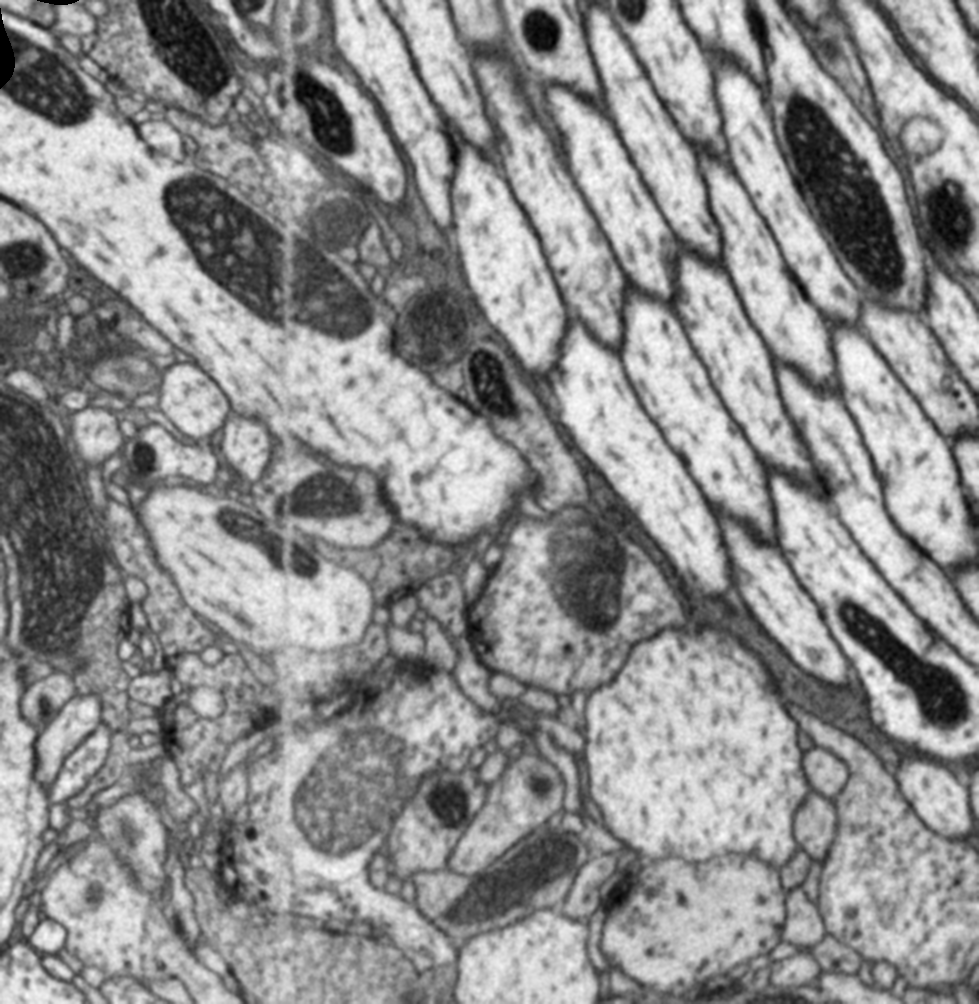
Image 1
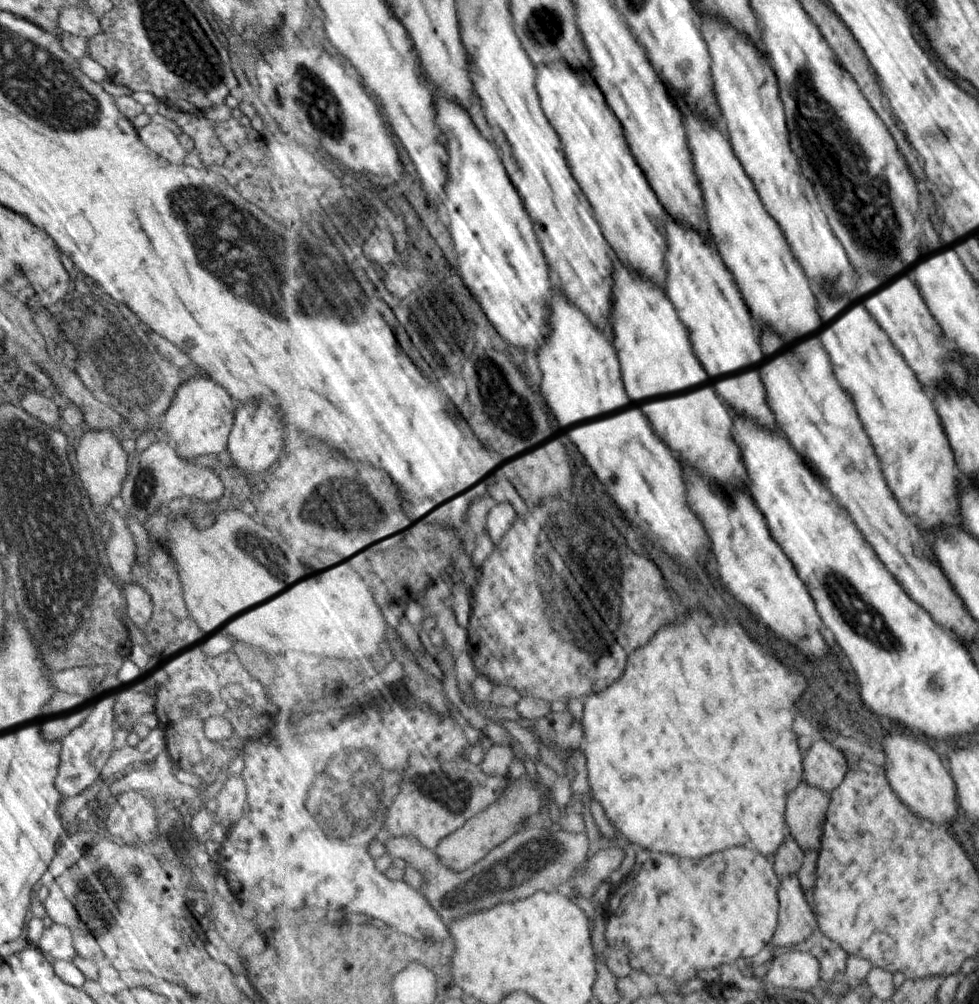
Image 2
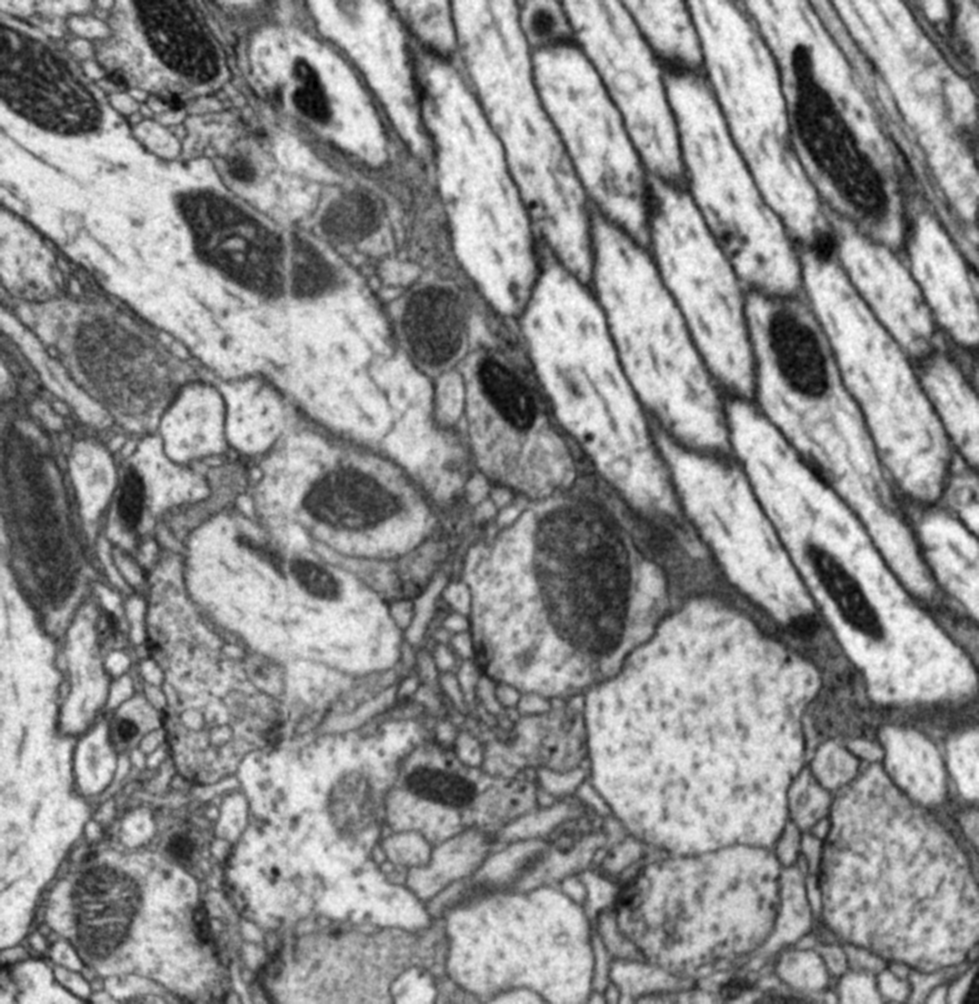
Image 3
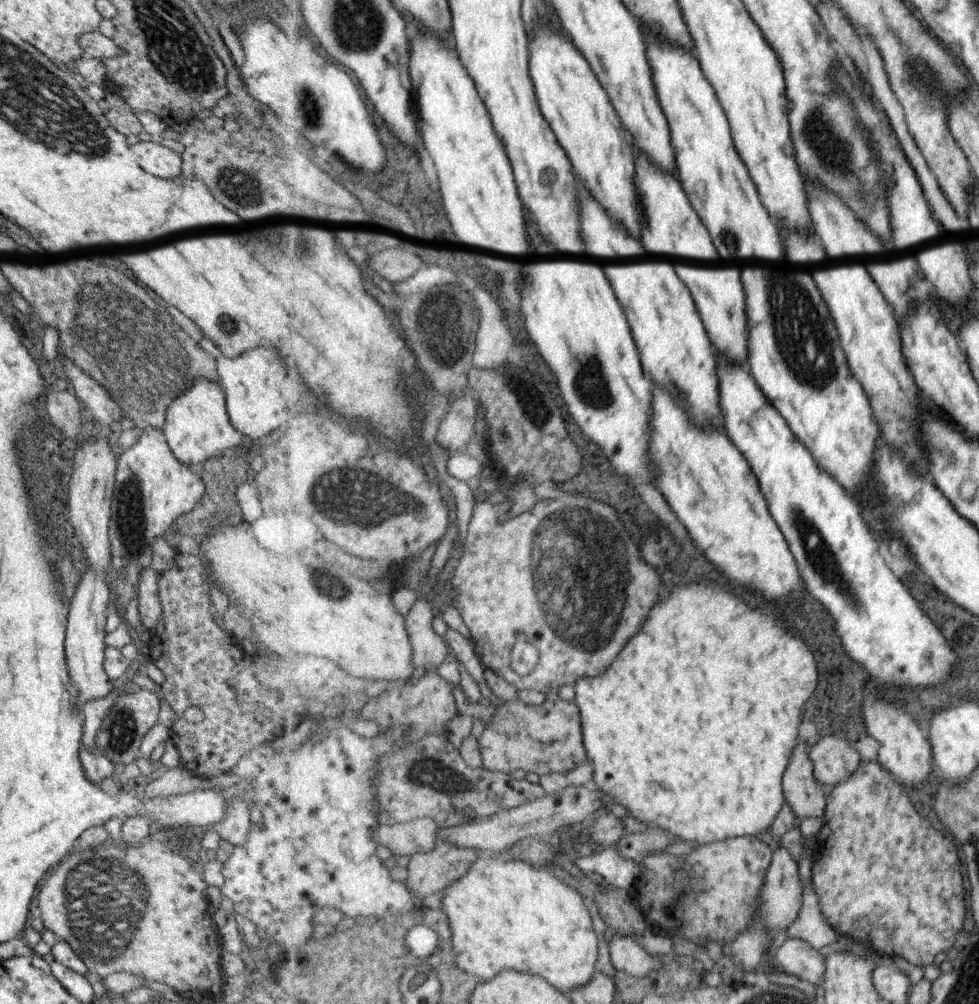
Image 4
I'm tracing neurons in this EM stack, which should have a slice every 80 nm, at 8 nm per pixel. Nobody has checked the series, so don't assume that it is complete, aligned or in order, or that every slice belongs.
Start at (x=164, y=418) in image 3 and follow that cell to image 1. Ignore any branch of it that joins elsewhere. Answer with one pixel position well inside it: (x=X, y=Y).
(x=194, y=403)

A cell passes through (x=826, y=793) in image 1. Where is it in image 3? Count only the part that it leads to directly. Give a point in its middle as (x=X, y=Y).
(x=835, y=767)

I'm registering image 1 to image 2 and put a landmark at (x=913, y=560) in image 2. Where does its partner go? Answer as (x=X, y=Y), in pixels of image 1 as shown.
(x=918, y=577)

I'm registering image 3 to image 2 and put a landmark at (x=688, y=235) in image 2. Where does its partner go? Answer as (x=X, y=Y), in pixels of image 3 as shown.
(x=683, y=226)

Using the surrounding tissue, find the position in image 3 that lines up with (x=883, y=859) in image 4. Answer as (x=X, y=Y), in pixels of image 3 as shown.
(x=896, y=862)

